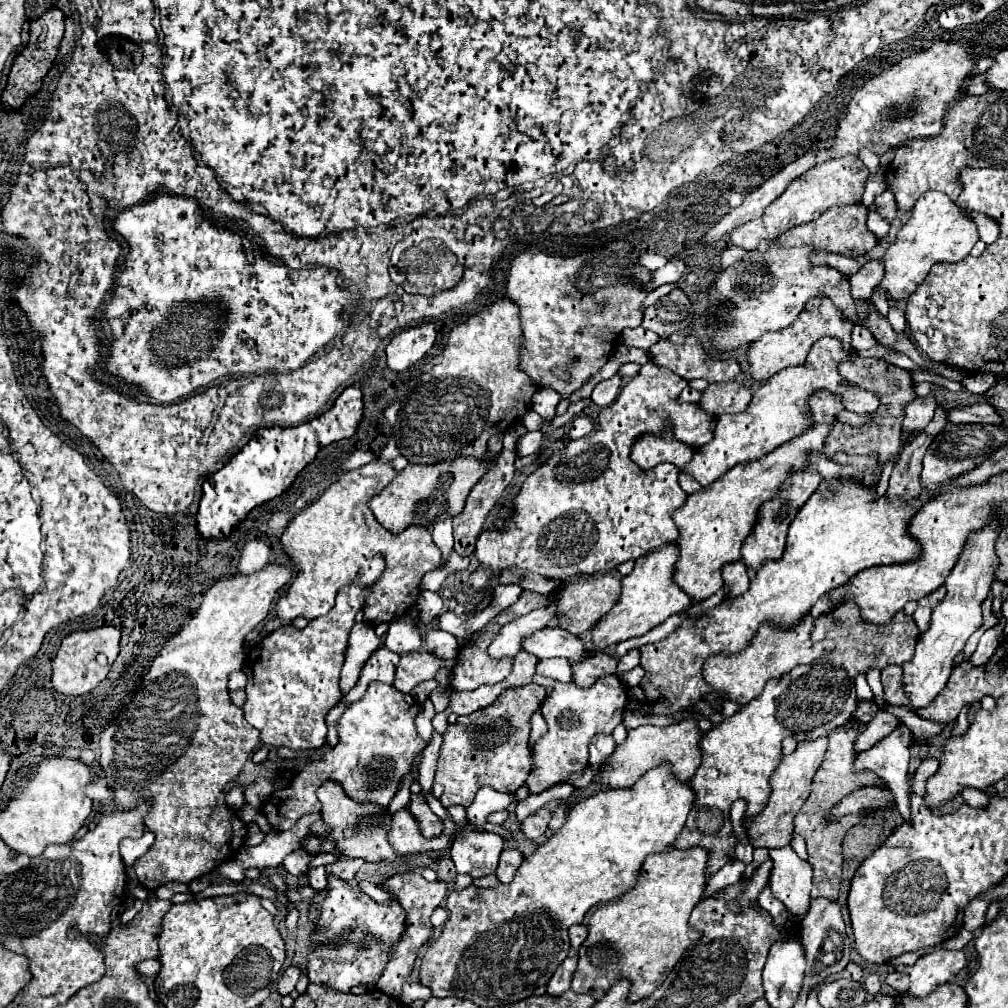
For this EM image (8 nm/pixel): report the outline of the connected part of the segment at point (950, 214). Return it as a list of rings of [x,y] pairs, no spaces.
[[[925,192],[915,202],[911,218],[899,228],[895,242],[881,258],[885,276],[879,282],[879,290],[885,292],[887,300],[907,300],[907,296],[915,292],[917,286],[927,278],[933,264],[963,260],[971,252],[977,238],[979,234],[975,222],[969,216],[963,216],[961,208],[955,202],[951,202],[941,192]]]

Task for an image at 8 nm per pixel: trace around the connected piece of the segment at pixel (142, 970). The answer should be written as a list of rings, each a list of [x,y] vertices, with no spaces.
[[[147,959],[136,965],[141,976],[154,978],[159,973],[161,964],[157,959]]]

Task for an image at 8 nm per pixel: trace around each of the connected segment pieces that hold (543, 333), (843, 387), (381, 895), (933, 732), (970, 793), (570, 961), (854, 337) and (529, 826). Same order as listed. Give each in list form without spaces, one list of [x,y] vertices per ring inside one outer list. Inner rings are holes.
[[[623,240],[611,242],[603,248],[583,252],[573,258],[549,256],[535,248],[519,254],[511,262],[507,284],[505,284],[505,296],[519,306],[519,320],[523,330],[519,368],[525,370],[527,376],[537,386],[553,388],[555,392],[561,394],[561,398],[569,398],[571,392],[581,388],[585,380],[589,380],[595,372],[599,372],[605,366],[605,362],[613,354],[615,344],[619,342],[621,330],[635,328],[641,324],[643,320],[643,312],[639,310],[641,302],[633,304],[633,290],[641,290],[641,286],[647,284],[649,278],[651,272],[639,266],[637,254],[633,254],[633,248]],[[557,364],[573,366],[569,382],[563,382],[551,374],[551,368]]]
[[[821,338],[813,344],[809,350],[809,356],[803,364],[785,368],[783,372],[773,374],[767,382],[761,384],[761,388],[753,394],[753,400],[749,402],[749,408],[741,414],[723,414],[717,420],[717,428],[713,432],[713,440],[705,446],[695,448],[691,462],[683,468],[685,474],[693,476],[701,486],[713,484],[717,478],[721,478],[727,470],[731,470],[735,464],[745,464],[759,460],[763,454],[773,452],[781,444],[793,440],[795,436],[801,436],[809,426],[811,420],[807,416],[807,398],[815,390],[829,390],[843,396],[843,406],[849,412],[857,414],[873,414],[879,406],[879,398],[873,392],[861,390],[857,386],[847,386],[839,372],[837,362],[843,358],[857,358],[855,352],[847,354],[841,350],[841,342],[837,338]]]
[[[357,881],[360,889],[370,896],[374,901],[380,904],[391,904],[391,896],[389,893],[380,890],[374,883],[368,881]]]
[[[891,706],[887,708],[888,712],[899,716],[901,723],[909,726],[911,732],[915,738],[931,738],[931,736],[937,736],[943,732],[943,724],[935,724],[935,722],[929,722],[929,720],[921,720],[917,714],[911,714],[907,712],[907,707],[904,706]]]
[[[965,788],[961,793],[964,801],[973,807],[985,807],[988,804],[988,795],[973,788]]]
[[[569,956],[567,960],[563,960],[563,964],[557,968],[557,972],[551,976],[551,980],[547,984],[547,994],[559,996],[565,990],[569,990],[575,968],[577,968],[577,956]]]
[[[857,324],[854,326],[851,334],[851,343],[857,351],[867,350],[879,344],[868,328]]]
[[[539,808],[533,816],[527,816],[521,822],[521,832],[525,838],[529,840],[537,840],[539,836],[543,836],[547,832],[547,824],[551,820],[551,812],[545,808]]]

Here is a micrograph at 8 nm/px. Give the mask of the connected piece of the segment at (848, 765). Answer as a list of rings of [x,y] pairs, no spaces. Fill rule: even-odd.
[[[857,726],[857,728],[835,728],[829,732],[829,748],[825,752],[825,760],[819,766],[817,774],[813,776],[811,782],[811,794],[805,800],[805,804],[801,806],[799,814],[795,816],[795,832],[801,834],[805,838],[807,844],[807,862],[813,868],[813,888],[811,888],[811,900],[813,898],[829,898],[829,900],[837,900],[839,894],[839,884],[841,884],[841,864],[843,864],[843,856],[841,856],[841,840],[845,838],[847,830],[855,824],[861,822],[863,816],[859,814],[849,814],[843,816],[837,824],[831,822],[827,818],[829,810],[849,792],[863,788],[863,786],[871,786],[871,784],[881,784],[883,780],[877,778],[873,772],[859,772],[853,774],[853,762],[857,758],[857,752],[853,750],[855,746],[855,738],[859,736],[859,732],[863,732],[865,726]]]

